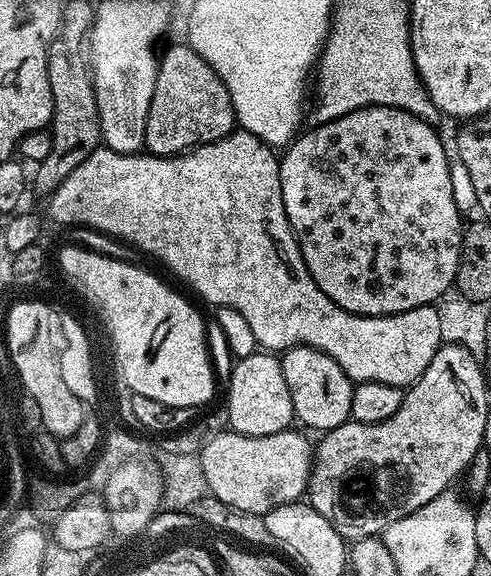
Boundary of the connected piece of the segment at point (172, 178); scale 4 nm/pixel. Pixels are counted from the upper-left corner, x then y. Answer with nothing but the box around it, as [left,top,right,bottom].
[49,130,444,390]

